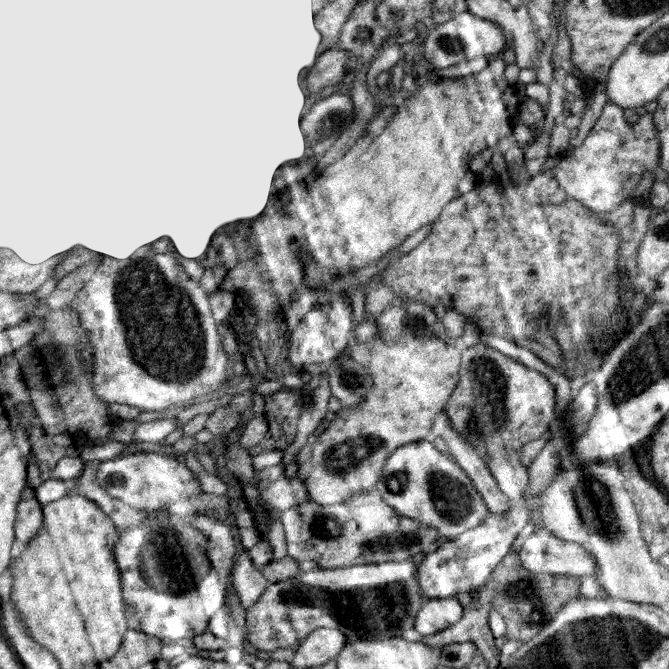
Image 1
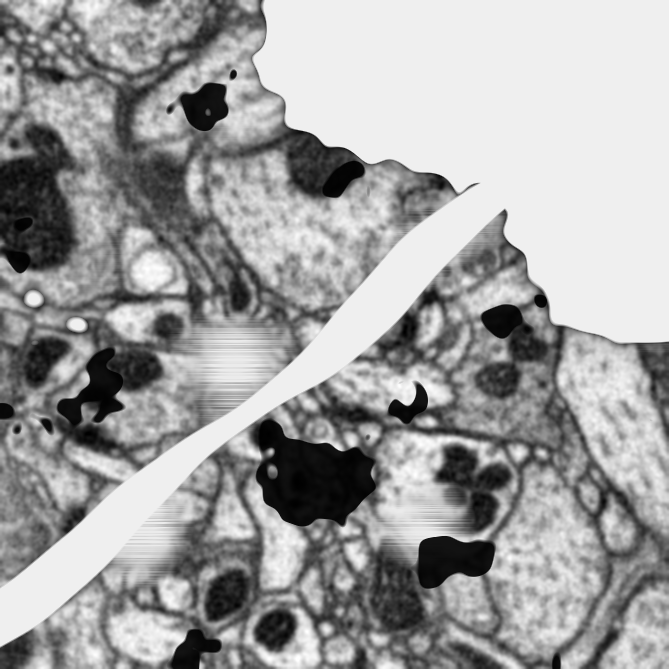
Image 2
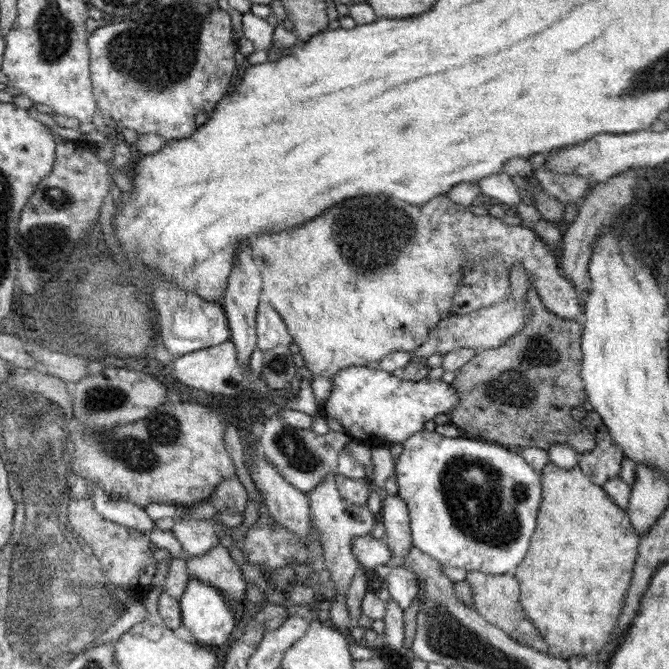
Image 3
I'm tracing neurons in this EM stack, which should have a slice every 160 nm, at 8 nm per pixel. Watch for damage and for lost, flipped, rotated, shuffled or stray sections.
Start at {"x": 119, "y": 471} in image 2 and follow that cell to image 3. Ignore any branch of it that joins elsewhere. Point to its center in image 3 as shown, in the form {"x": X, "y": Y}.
{"x": 122, "y": 512}

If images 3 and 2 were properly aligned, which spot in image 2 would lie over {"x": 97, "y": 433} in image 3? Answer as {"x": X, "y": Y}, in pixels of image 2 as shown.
{"x": 47, "y": 369}

